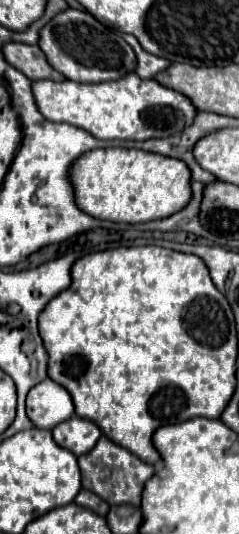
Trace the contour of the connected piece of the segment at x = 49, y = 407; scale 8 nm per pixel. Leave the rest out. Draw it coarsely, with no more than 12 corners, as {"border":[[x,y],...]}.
{"border":[[44,379],[26,399],[26,413],[40,429],[74,415],[68,391]]}

